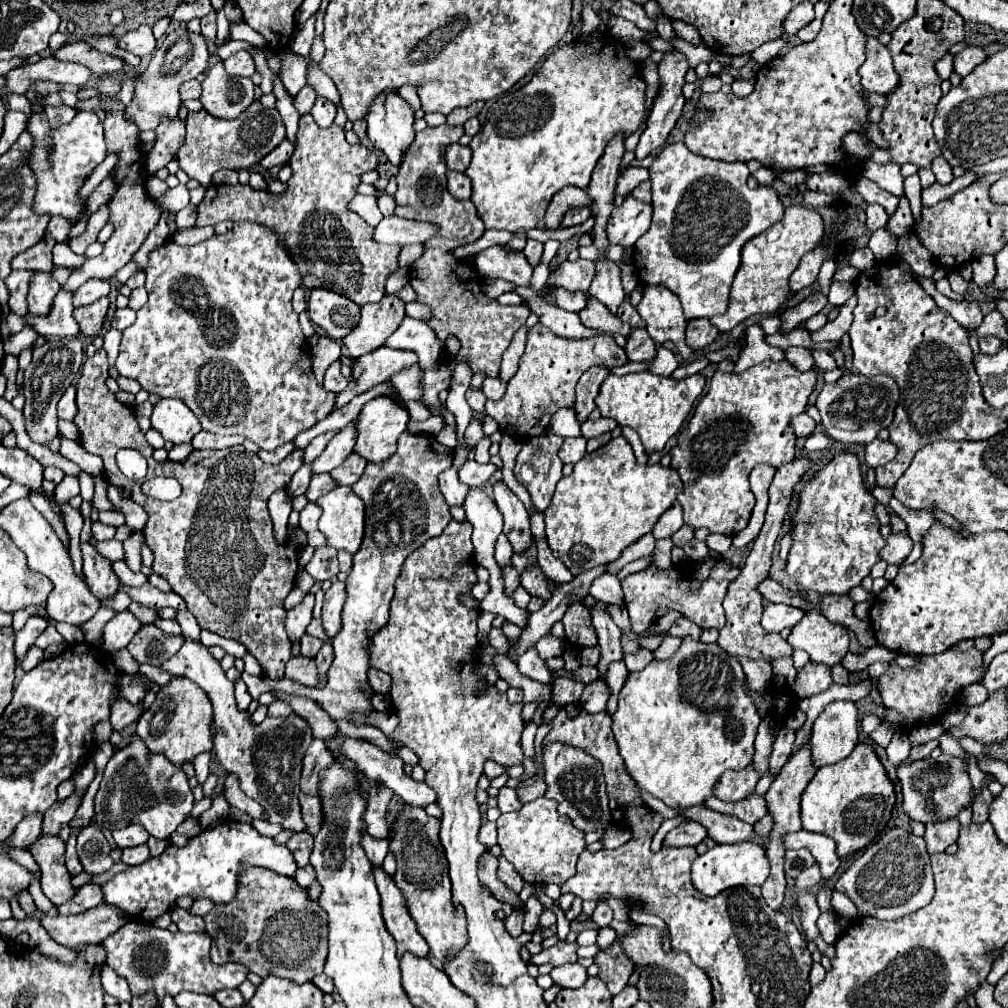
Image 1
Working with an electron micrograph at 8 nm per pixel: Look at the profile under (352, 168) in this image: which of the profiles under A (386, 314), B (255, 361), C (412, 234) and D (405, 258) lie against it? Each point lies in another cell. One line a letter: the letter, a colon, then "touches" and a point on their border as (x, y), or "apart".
A: touches (374, 302)
B: touches (279, 241)
C: touches (382, 243)
D: touches (397, 257)

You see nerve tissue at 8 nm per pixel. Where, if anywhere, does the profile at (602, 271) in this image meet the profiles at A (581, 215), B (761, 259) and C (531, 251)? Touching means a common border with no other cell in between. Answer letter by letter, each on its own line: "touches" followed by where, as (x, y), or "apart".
A: apart
B: apart
C: apart

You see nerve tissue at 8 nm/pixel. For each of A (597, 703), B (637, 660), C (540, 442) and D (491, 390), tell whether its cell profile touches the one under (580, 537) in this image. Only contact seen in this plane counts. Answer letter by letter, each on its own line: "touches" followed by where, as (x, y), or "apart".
A: apart
B: apart
C: touches (553, 494)
D: apart

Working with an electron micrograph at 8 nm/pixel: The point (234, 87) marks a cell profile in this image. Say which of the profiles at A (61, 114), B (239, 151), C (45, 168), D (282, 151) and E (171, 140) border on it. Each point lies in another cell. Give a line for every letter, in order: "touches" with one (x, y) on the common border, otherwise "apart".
A: apart
B: touches (227, 118)
C: apart
D: apart
E: apart

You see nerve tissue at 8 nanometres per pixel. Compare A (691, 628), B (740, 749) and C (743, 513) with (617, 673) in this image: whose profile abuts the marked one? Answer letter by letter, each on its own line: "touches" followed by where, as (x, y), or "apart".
A: apart
B: touches (619, 692)
C: apart

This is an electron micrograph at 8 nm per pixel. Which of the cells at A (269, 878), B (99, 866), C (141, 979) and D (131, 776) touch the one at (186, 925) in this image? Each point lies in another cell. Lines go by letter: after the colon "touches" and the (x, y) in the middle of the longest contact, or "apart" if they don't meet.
A: touches (204, 923)
B: apart
C: touches (191, 932)
D: apart

